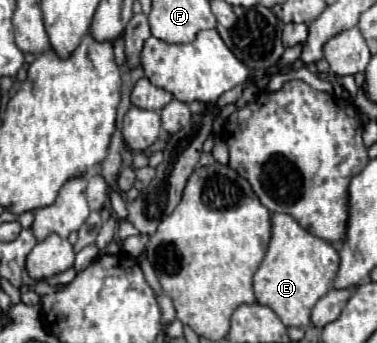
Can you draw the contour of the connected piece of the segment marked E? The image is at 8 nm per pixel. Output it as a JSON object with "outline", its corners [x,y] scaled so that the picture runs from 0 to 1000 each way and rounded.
{"outline":[[[769,627],[716,633],[721,691],[700,761],[674,796],[674,860],[690,889],[716,895],[759,953],[817,953],[833,883],[881,843],[902,749],[886,714],[801,668]]]}

